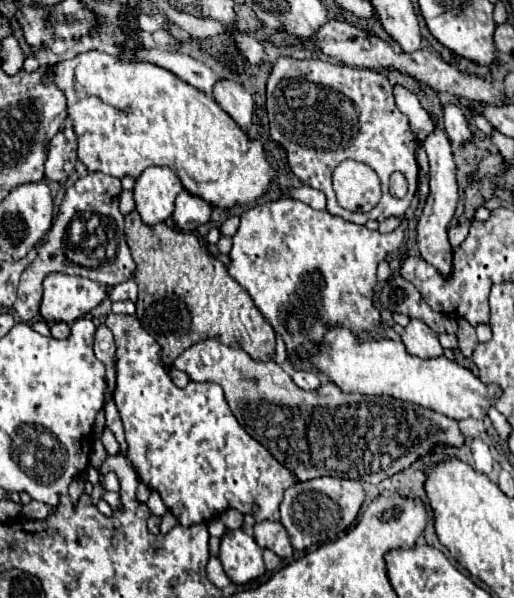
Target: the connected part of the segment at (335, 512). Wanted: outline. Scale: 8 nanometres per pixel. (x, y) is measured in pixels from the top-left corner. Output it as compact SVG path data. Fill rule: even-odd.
M319 477L305 483L295 483L285 491L281 501L281 525L287 529L293 549L305 551L311 545L337 539L337 533L345 531L355 521L363 499L363 487L353 479Z

